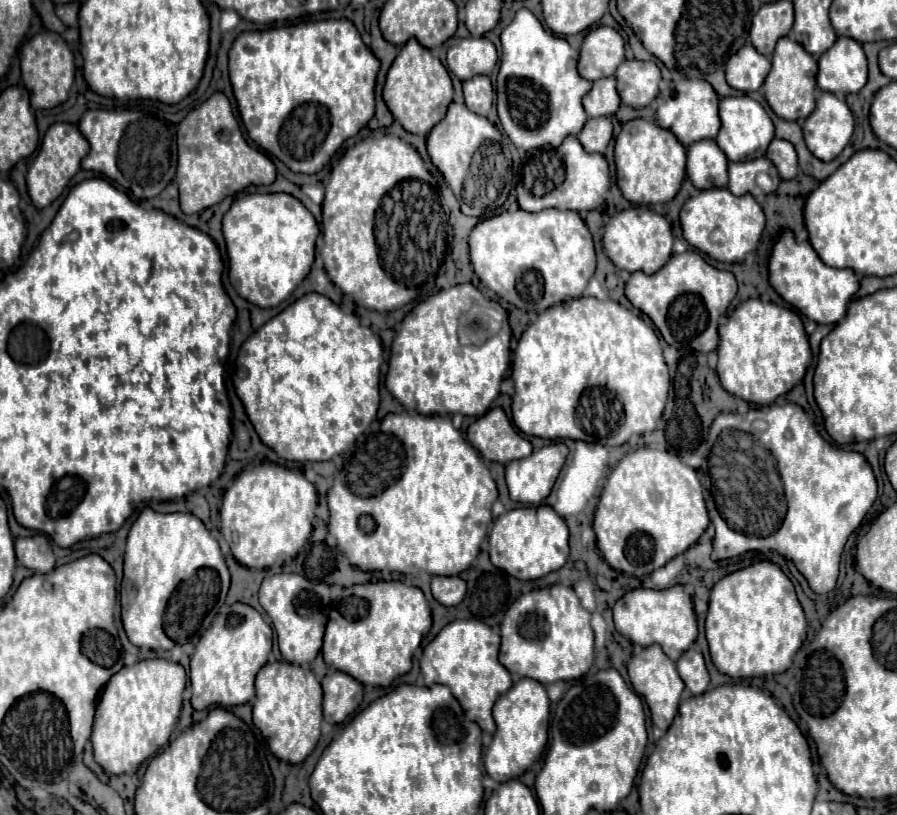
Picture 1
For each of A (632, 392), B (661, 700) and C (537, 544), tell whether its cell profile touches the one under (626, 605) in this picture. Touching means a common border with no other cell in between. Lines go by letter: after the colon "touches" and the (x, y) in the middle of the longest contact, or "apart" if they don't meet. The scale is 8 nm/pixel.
A: apart
B: touches (662, 649)
C: apart

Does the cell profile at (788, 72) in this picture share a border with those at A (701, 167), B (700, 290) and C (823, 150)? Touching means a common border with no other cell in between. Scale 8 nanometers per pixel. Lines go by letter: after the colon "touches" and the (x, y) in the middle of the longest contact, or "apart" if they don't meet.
A: apart
B: apart
C: touches (814, 108)

